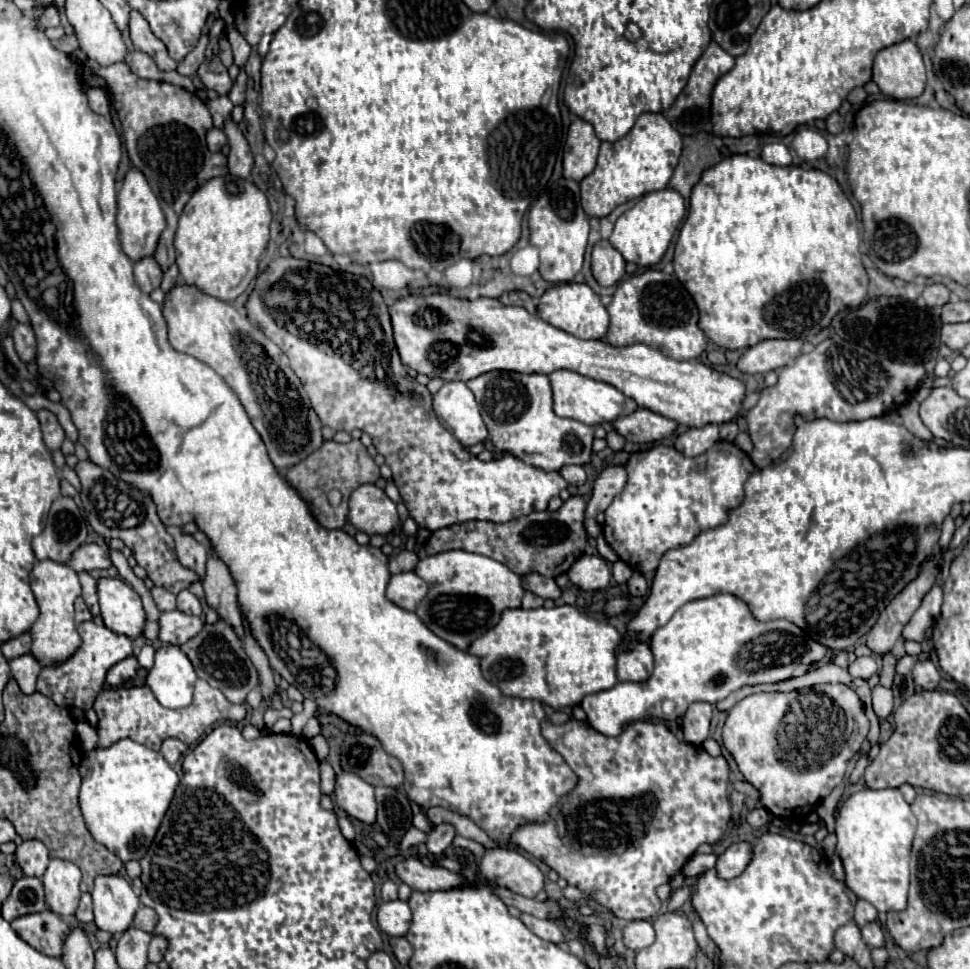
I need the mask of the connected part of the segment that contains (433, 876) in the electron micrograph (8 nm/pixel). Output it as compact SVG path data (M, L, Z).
M402 859L396 863L398 877L414 891L448 891L462 887L466 879L444 867L426 867L418 859Z

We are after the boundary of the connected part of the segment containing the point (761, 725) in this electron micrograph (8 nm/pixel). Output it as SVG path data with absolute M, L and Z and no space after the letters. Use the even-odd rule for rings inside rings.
M824 683L792 693L774 691L744 697L728 711L722 743L732 753L744 779L762 793L760 805L776 817L800 821L842 783L848 761L866 739L868 727L858 693L844 683ZM798 695L800 699L796 699ZM786 711L788 715L784 715Z

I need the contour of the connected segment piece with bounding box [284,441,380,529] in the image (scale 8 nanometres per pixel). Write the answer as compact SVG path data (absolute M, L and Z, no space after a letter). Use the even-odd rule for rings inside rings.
M324 441L324 445L320 449L316 449L312 455L308 455L308 459L290 467L284 473L284 477L298 491L298 495L308 503L314 519L324 529L342 529L346 523L346 515L348 515L346 505L348 505L350 493L364 483L376 483L376 479L380 477L380 469L360 441L350 441L344 445L336 443L336 441ZM330 489L338 489L342 493L342 503L336 507L332 507L328 503Z

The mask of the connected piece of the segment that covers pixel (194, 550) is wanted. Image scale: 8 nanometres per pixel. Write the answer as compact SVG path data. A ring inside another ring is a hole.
M168 527L168 533L176 541L176 555L184 567L194 569L200 577L204 577L206 571L206 559L208 559L208 549L200 545L192 535L184 533L182 527Z

